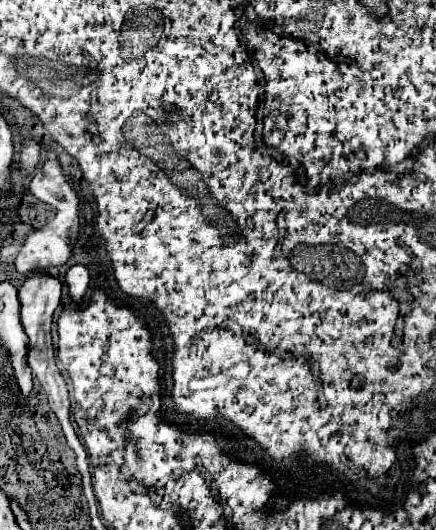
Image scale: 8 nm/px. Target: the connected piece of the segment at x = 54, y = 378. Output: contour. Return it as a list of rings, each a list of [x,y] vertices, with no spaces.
[[[35,271],[31,273],[23,285],[19,287],[19,303],[21,303],[21,323],[25,327],[25,333],[29,335],[29,367],[33,369],[37,381],[41,383],[43,391],[47,393],[47,401],[53,409],[53,413],[57,415],[61,427],[63,427],[63,433],[65,433],[65,439],[69,443],[69,447],[75,451],[77,455],[77,469],[83,477],[83,485],[85,485],[85,495],[89,499],[89,505],[91,505],[91,499],[95,499],[95,493],[91,489],[91,473],[89,473],[89,465],[87,465],[87,453],[71,425],[71,413],[69,413],[69,391],[67,391],[67,383],[63,379],[63,375],[59,373],[57,365],[55,365],[55,353],[53,353],[53,343],[51,343],[51,319],[53,319],[53,313],[55,309],[59,307],[61,303],[61,281],[55,279],[53,275],[49,273],[41,273],[41,271]]]

